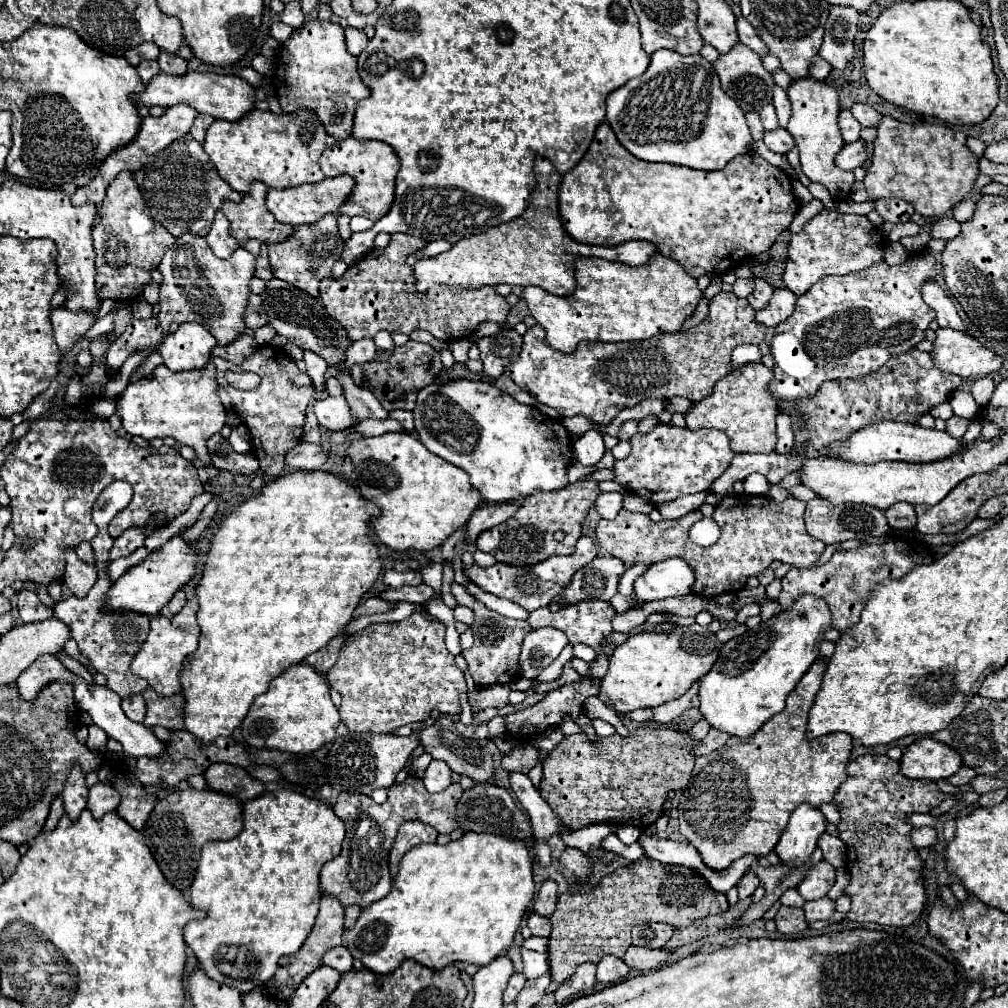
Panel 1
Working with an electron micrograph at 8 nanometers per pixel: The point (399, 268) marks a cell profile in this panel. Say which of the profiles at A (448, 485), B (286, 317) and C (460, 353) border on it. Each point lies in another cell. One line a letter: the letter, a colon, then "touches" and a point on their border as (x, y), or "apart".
A: apart
B: touches (334, 318)
C: touches (457, 339)

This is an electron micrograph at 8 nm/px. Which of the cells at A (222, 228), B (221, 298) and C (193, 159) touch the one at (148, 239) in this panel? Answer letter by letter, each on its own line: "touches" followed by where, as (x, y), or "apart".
A: apart
B: touches (165, 253)
C: touches (148, 208)

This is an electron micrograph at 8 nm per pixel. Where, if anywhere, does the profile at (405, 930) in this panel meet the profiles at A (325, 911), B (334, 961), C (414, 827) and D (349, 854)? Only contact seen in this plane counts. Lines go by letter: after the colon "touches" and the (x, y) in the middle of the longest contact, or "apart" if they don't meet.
A: touches (342, 938)
B: touches (348, 951)
C: touches (406, 852)
D: touches (381, 897)

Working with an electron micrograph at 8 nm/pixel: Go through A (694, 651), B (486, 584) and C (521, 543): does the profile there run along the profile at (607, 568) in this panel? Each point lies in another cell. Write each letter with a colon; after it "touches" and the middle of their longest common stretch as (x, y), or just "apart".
A: apart
B: touches (577, 571)
C: apart

